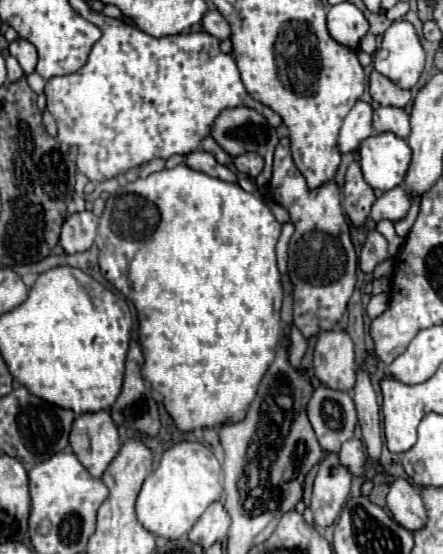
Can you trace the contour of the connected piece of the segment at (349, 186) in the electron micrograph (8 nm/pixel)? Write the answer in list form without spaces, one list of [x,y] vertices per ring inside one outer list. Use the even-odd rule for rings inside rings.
[[[351,162],[347,168],[347,176],[345,176],[341,206],[343,206],[345,214],[351,218],[353,226],[361,228],[365,224],[375,200],[377,198],[373,194],[373,188],[365,182],[359,162]]]

